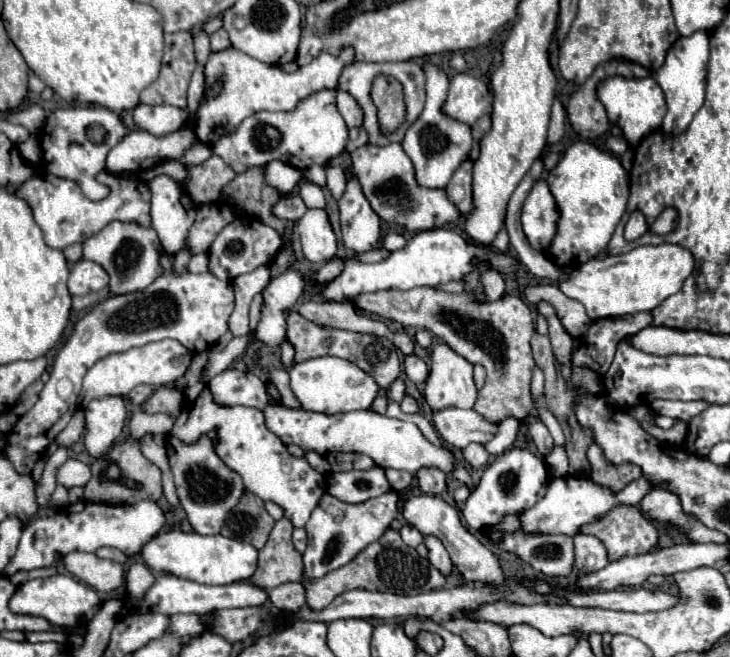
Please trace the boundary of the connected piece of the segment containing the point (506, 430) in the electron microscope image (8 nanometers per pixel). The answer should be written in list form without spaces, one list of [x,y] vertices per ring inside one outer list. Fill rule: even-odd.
[[[505,417],[505,421],[499,425],[499,431],[497,431],[495,439],[489,441],[489,443],[485,445],[485,449],[487,449],[491,455],[503,455],[503,453],[513,445],[519,427],[519,421],[517,421],[515,417]]]

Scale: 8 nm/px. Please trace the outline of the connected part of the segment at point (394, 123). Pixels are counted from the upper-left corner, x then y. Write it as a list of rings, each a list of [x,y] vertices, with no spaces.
[[[377,77],[371,89],[373,103],[379,109],[379,123],[383,133],[395,131],[405,119],[405,103],[401,83],[393,77]]]

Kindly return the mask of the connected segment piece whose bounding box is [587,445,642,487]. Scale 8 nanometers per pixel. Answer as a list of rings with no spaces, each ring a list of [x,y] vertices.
[[[597,445],[589,447],[587,459],[591,463],[591,481],[595,481],[595,485],[609,487],[609,484],[628,484],[642,476],[642,471],[637,465],[609,465]]]

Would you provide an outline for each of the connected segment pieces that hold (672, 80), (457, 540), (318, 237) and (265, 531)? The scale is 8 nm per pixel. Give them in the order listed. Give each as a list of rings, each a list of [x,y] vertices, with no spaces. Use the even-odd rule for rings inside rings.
[[[697,31],[689,37],[679,37],[675,45],[669,49],[663,67],[653,73],[653,79],[663,89],[665,101],[667,101],[667,113],[661,123],[661,133],[665,137],[681,135],[691,123],[693,115],[701,109],[705,101],[707,63],[709,63],[709,35],[707,31]]]
[[[417,495],[417,497],[405,499],[403,517],[407,519],[409,525],[419,529],[423,535],[433,535],[433,537],[441,539],[441,543],[445,545],[445,549],[451,555],[451,561],[453,561],[455,569],[461,571],[465,581],[471,581],[471,583],[479,581],[479,583],[493,583],[493,585],[501,585],[505,581],[503,571],[499,567],[499,561],[493,555],[491,547],[483,545],[475,535],[471,535],[463,527],[457,509],[451,507],[449,503],[445,503],[441,497],[437,497],[437,495]]]
[[[307,209],[297,223],[303,255],[311,263],[329,261],[337,253],[337,235],[325,209]]]
[[[247,491],[241,497],[239,505],[231,511],[229,519],[225,521],[225,529],[229,529],[229,533],[225,533],[225,535],[243,539],[251,545],[265,545],[273,525],[275,525],[275,521],[265,511],[263,501]]]

